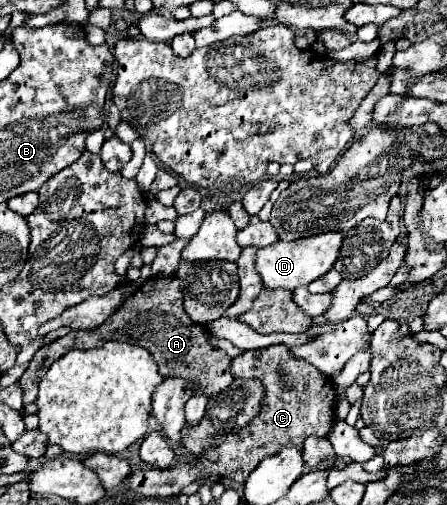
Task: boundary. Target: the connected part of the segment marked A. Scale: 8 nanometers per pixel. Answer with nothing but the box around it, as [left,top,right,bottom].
[20,277,234,403]

